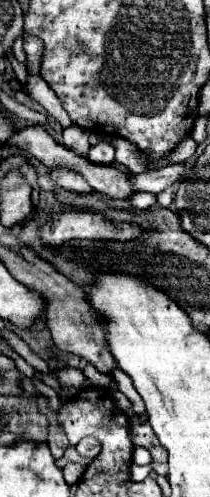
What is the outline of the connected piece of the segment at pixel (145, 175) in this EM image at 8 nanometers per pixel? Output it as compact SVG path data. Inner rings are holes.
M168 164L164 168L156 168L156 170L146 170L142 174L132 176L132 184L136 184L136 190L144 190L144 192L152 192L152 194L160 194L164 188L172 186L174 182L182 180L186 170L186 164Z

